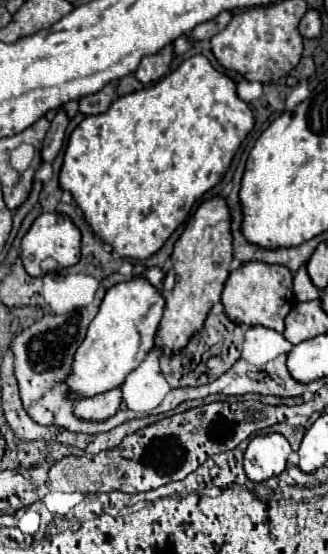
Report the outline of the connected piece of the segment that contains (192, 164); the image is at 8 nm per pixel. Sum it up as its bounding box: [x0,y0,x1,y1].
[58,55,254,261]

